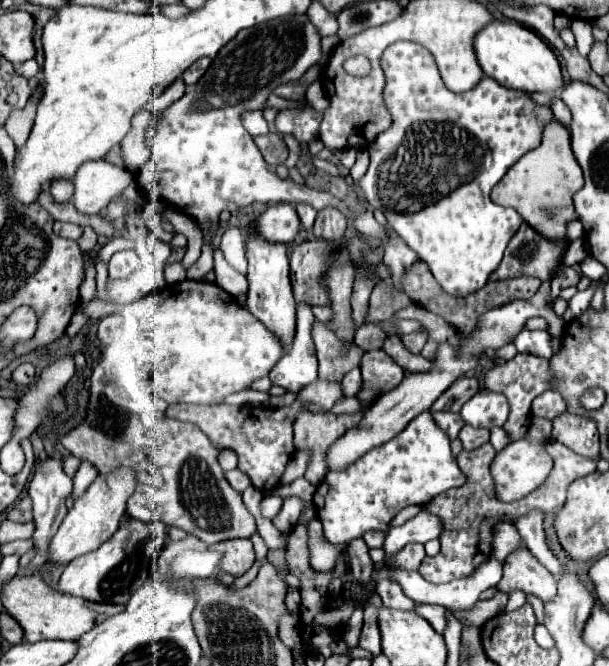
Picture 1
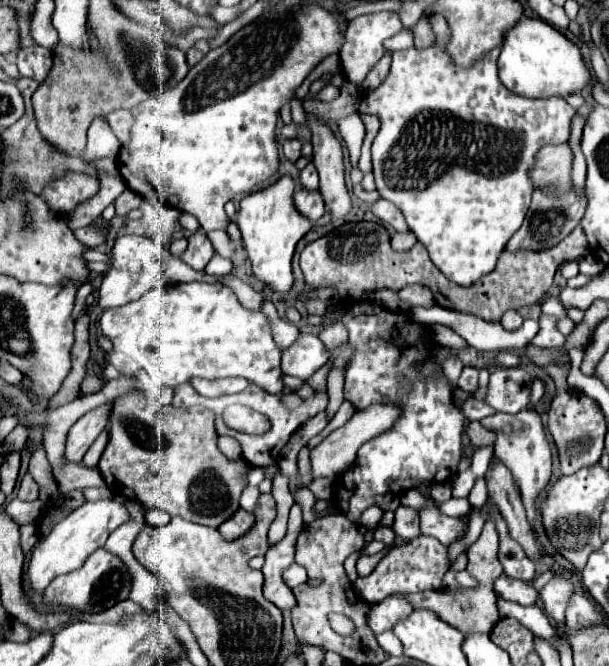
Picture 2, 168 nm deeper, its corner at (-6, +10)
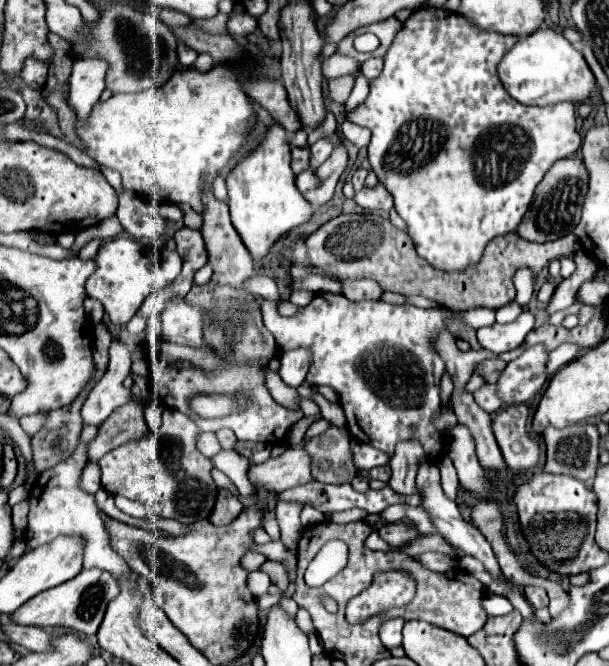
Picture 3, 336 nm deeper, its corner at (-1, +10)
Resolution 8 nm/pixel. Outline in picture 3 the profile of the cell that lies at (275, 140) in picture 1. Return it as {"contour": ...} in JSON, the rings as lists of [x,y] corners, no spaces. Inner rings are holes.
{"contour":[[[292,148],[292,170],[294,174],[300,174],[302,170],[308,168],[308,148]]]}

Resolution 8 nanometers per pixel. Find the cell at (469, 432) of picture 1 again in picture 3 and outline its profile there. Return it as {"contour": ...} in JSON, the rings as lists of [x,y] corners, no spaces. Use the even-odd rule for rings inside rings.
{"contour":[[[524,404],[500,410],[492,422],[492,430],[502,450],[502,456],[508,468],[514,472],[532,470],[540,458],[540,446],[536,440],[530,440],[526,422],[528,408]]]}

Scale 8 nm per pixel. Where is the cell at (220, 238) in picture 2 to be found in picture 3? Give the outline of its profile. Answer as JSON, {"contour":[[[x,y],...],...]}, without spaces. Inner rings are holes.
{"contour":[[[180,206],[182,208],[182,212],[184,212],[184,224],[188,226],[188,228],[192,228],[192,230],[200,230],[200,226],[202,226],[202,218],[200,218],[200,214],[196,214],[192,208],[188,208],[188,206]]]}

